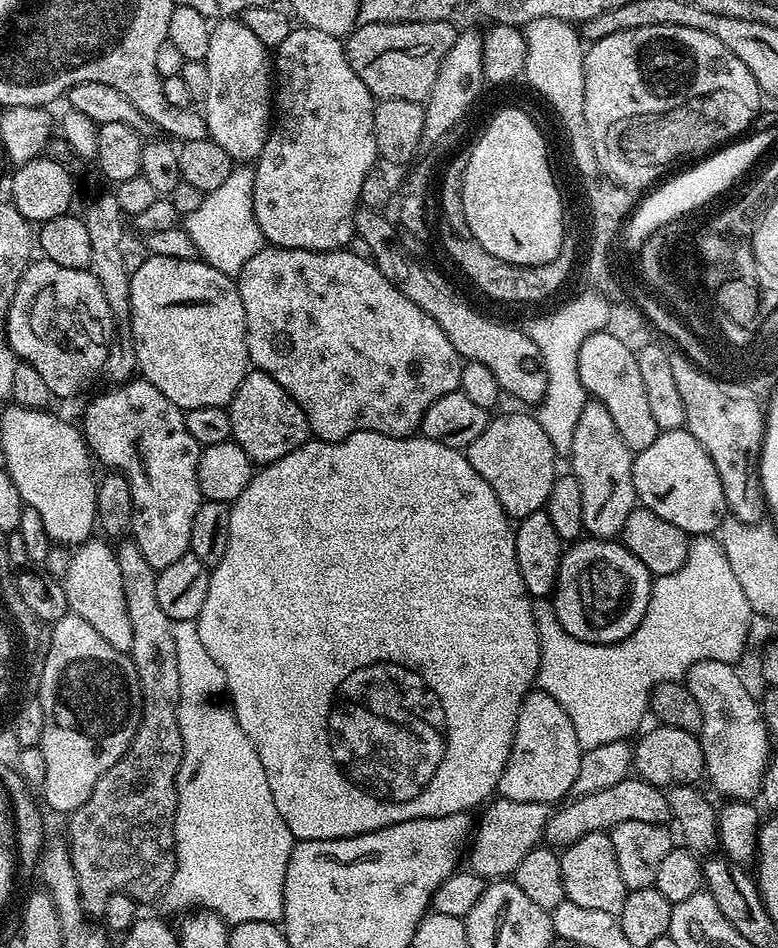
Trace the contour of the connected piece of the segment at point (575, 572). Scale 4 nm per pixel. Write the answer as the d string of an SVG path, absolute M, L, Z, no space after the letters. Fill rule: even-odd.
M581 538L560 557L554 607L562 630L582 642L616 644L624 640L642 622L652 593L651 572L630 554L623 543Z

